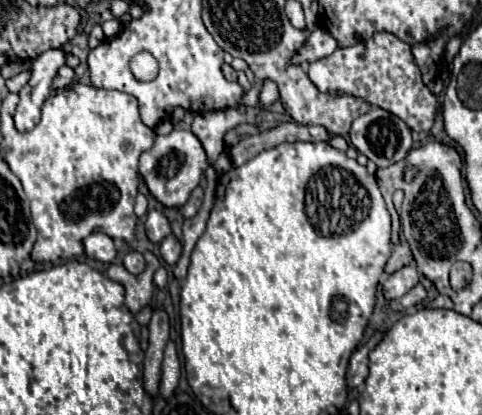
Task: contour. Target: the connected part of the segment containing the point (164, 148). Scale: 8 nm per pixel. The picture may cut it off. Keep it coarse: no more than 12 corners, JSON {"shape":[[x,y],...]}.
{"shape":[[190,130],[156,136],[140,174],[164,206],[182,206],[212,166]]}

